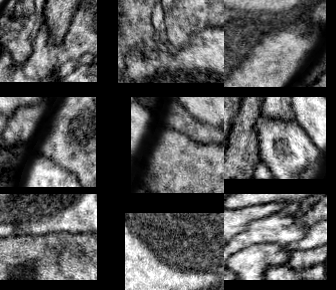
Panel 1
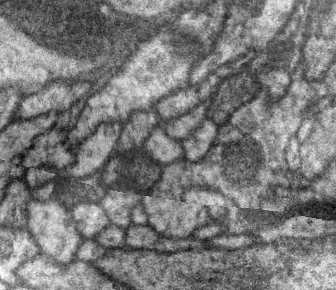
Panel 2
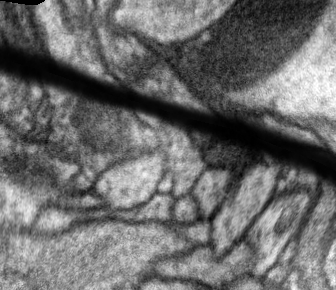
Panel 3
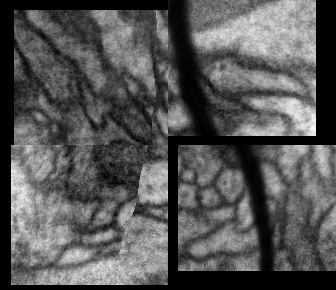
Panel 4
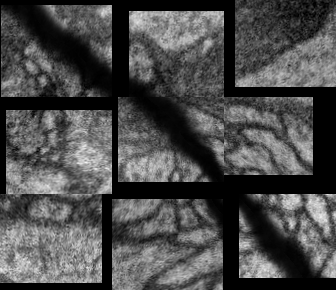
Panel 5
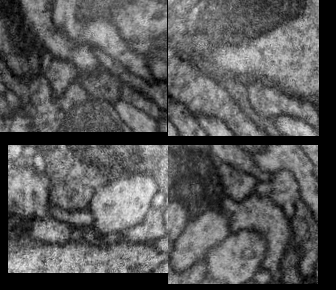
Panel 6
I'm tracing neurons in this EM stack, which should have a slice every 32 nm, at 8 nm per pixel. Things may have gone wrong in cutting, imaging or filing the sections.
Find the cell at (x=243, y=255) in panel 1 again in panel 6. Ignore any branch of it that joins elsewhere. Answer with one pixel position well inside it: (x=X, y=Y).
(x=286, y=194)

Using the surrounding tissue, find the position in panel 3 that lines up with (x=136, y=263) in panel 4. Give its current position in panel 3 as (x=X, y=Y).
(x=102, y=276)

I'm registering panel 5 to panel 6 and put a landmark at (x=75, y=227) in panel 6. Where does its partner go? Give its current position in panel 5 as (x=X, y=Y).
(x=75, y=202)

